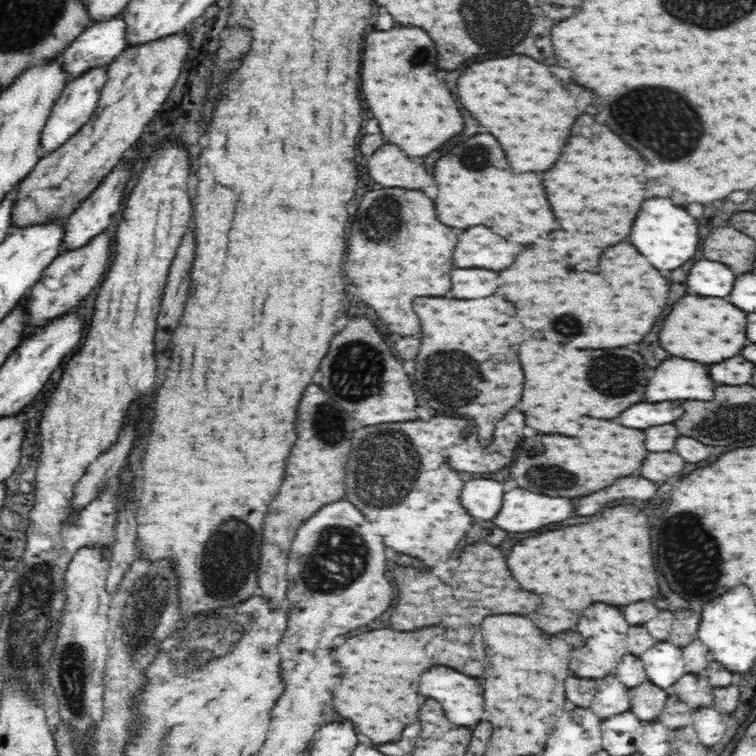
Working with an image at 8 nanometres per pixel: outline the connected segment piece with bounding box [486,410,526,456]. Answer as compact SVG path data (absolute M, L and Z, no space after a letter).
M510 410L494 430L494 442L486 448L486 452L500 450L502 456L512 456L512 450L518 446L522 438L522 430L526 428L524 414L518 410Z

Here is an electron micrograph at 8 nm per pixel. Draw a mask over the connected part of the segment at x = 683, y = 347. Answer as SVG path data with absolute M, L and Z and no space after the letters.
M688 294L672 306L670 314L664 318L658 338L660 346L672 356L696 360L702 364L718 364L736 356L744 348L746 314L722 298L698 298L696 294Z

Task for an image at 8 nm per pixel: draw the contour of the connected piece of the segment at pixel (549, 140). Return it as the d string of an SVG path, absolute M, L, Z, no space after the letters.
M522 54L470 64L458 78L458 96L464 108L498 138L510 168L522 172L552 168L566 146L572 124L594 98L588 88L564 84L548 66Z

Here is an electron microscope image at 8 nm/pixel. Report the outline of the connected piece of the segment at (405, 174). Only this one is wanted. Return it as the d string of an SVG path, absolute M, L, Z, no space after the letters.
M392 144L378 148L368 158L368 174L374 182L386 188L422 190L436 184L422 164L408 158L398 146Z

